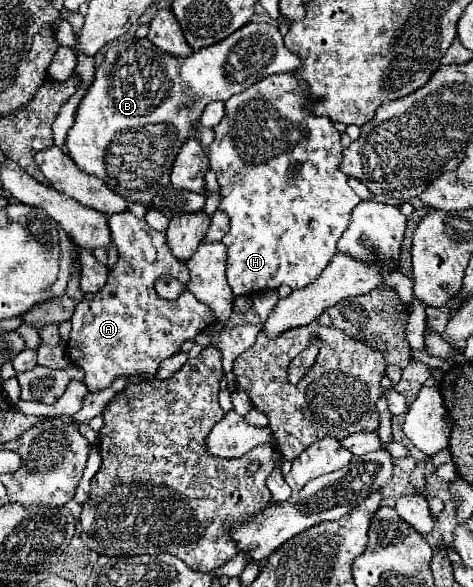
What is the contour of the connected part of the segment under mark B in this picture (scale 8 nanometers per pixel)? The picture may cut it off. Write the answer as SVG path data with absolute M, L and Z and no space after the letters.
M247 23L231 37L219 41L219 45L199 49L185 59L165 55L149 39L123 39L107 49L103 63L97 67L95 79L77 109L75 125L67 133L65 147L83 173L99 177L125 201L149 205L157 189L169 185L169 173L179 147L191 137L191 125L199 121L207 103L227 101L231 95L249 89L253 83L269 75L289 73L299 65L299 57L289 53L279 29L271 23Z

